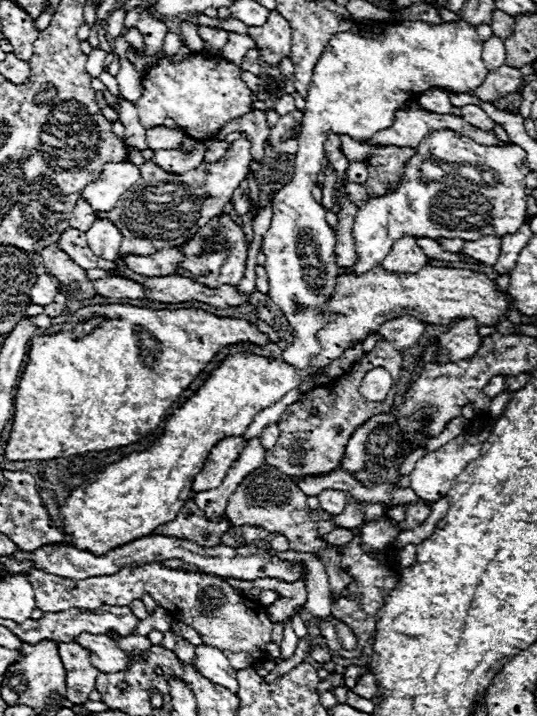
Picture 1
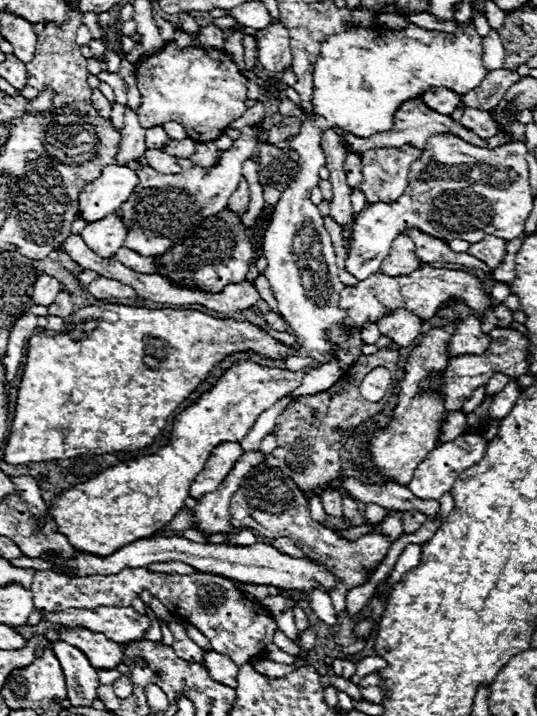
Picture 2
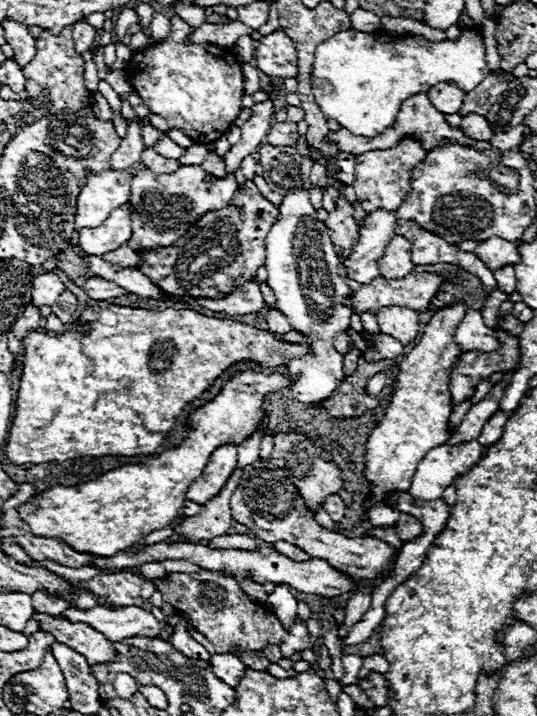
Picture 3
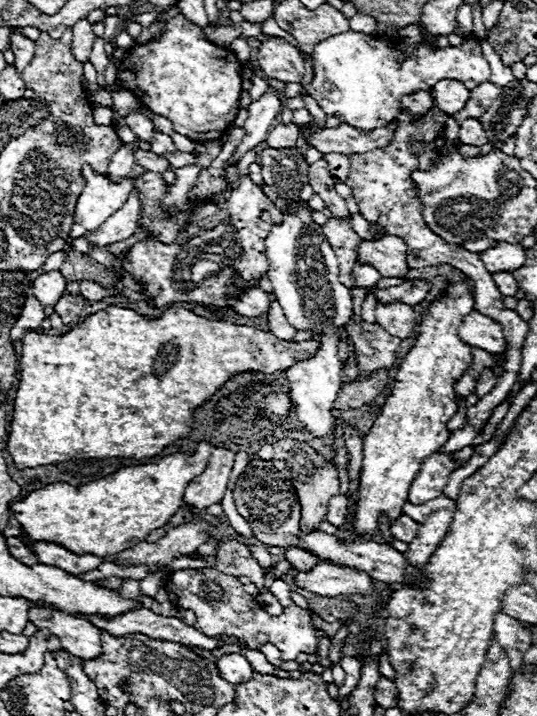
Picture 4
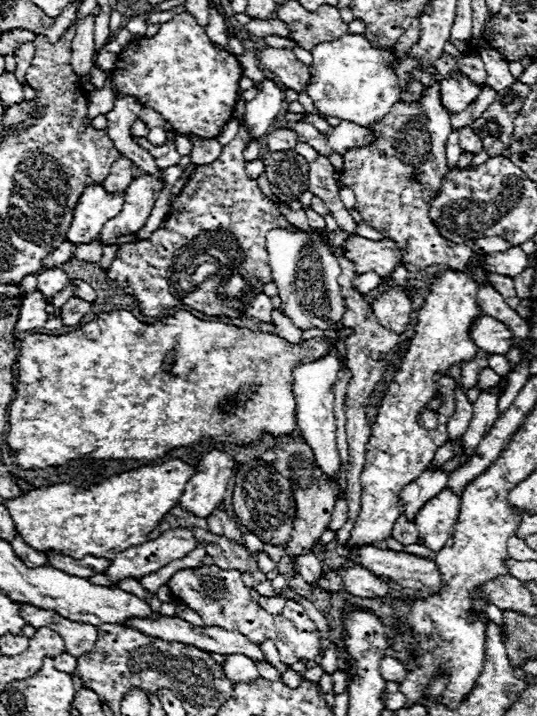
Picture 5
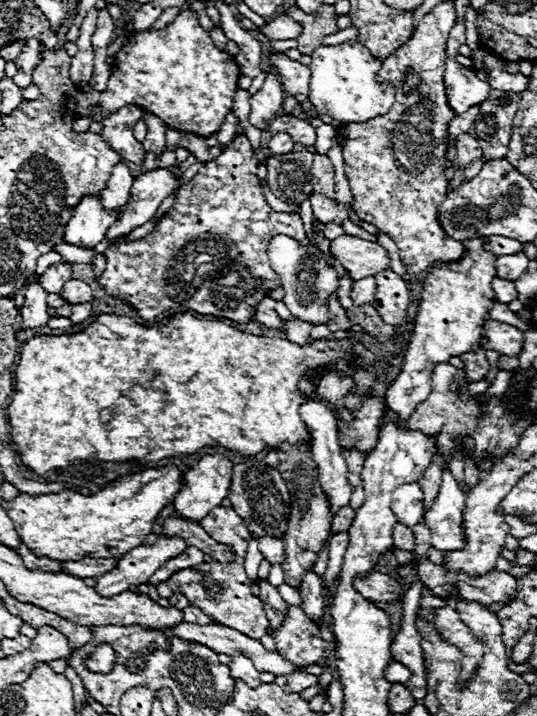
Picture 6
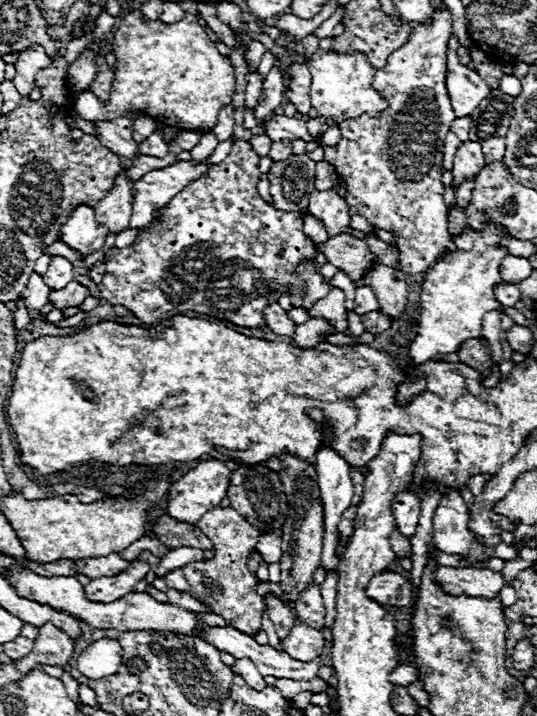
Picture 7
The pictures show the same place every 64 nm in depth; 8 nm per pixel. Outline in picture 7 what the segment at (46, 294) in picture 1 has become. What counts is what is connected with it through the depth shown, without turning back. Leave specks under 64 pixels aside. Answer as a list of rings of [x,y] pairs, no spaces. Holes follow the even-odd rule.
[[[52,256],[44,280],[52,290],[64,288],[72,280],[72,262],[64,256]]]

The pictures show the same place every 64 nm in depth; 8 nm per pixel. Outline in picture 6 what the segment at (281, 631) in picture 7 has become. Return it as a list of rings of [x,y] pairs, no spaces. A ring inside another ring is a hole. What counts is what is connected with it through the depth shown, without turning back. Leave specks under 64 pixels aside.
[[[256,580],[256,584],[260,586],[260,600],[264,602],[264,610],[266,610],[266,616],[268,616],[268,620],[270,620],[270,624],[274,626],[274,628],[278,628],[278,626],[282,626],[282,620],[284,620],[284,616],[286,616],[286,610],[288,610],[288,606],[286,606],[286,602],[280,598],[280,594],[278,594],[278,590],[272,586],[272,584],[268,584],[266,580]]]

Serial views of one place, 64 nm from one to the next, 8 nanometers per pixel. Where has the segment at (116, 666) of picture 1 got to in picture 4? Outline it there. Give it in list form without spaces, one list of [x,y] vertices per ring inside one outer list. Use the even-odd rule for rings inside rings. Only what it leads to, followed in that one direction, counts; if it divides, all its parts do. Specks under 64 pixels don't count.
[[[34,606],[30,608],[28,620],[36,628],[48,628],[52,634],[60,638],[64,650],[82,660],[96,658],[102,652],[100,630],[96,626],[90,626],[90,622],[82,618],[74,618],[58,610],[38,610]]]

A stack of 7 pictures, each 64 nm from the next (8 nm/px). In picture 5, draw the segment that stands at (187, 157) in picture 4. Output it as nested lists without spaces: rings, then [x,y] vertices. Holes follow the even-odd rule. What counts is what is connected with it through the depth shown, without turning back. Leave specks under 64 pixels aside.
[[[132,137],[132,140],[139,146],[146,148],[150,154],[154,154],[154,158],[158,160],[158,168],[166,170],[170,166],[176,166],[180,162],[180,154],[176,152],[174,146],[162,146],[162,148],[154,147],[146,138]]]

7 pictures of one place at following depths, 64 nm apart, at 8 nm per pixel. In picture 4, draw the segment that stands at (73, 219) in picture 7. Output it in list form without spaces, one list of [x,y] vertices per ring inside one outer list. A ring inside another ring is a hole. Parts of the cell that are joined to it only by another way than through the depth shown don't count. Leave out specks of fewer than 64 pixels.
[[[86,172],[84,176],[86,186],[76,202],[70,238],[80,238],[90,230],[98,230],[98,226],[102,226],[110,214],[122,208],[132,190],[132,178],[126,178],[120,184],[112,184],[108,176],[98,176],[92,172]]]

